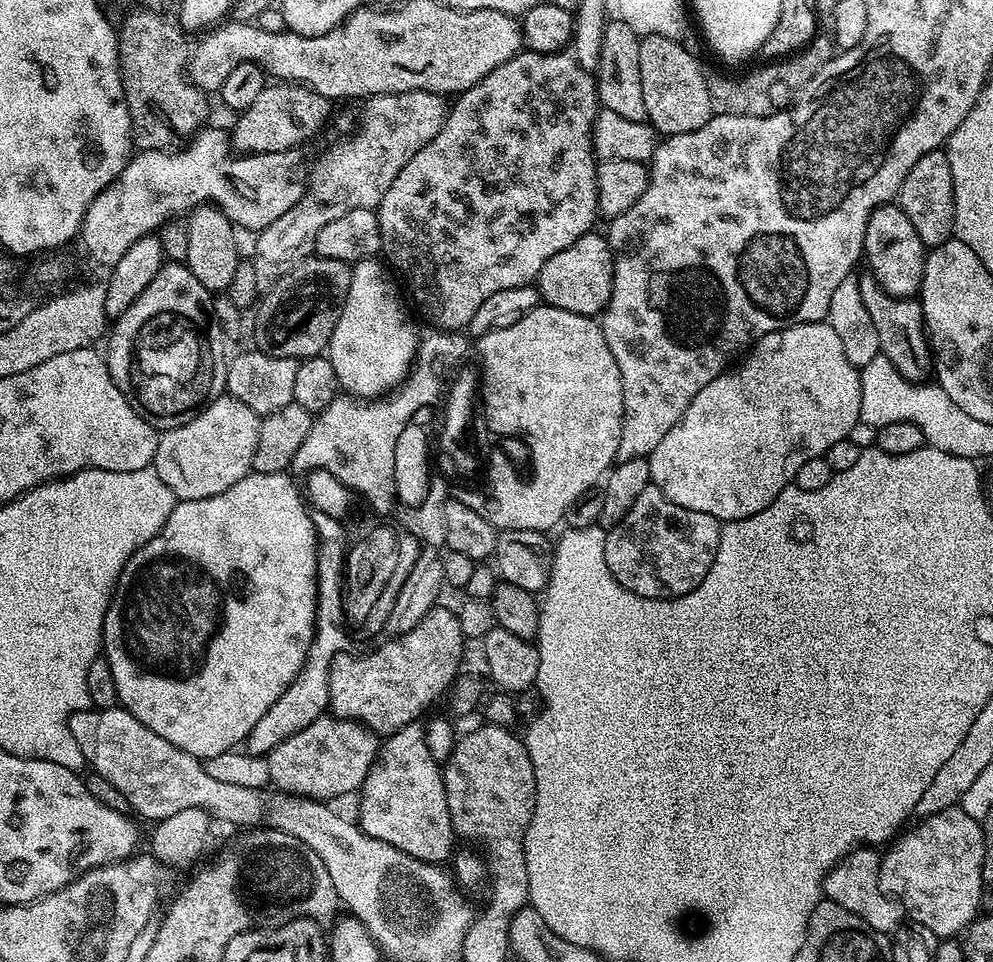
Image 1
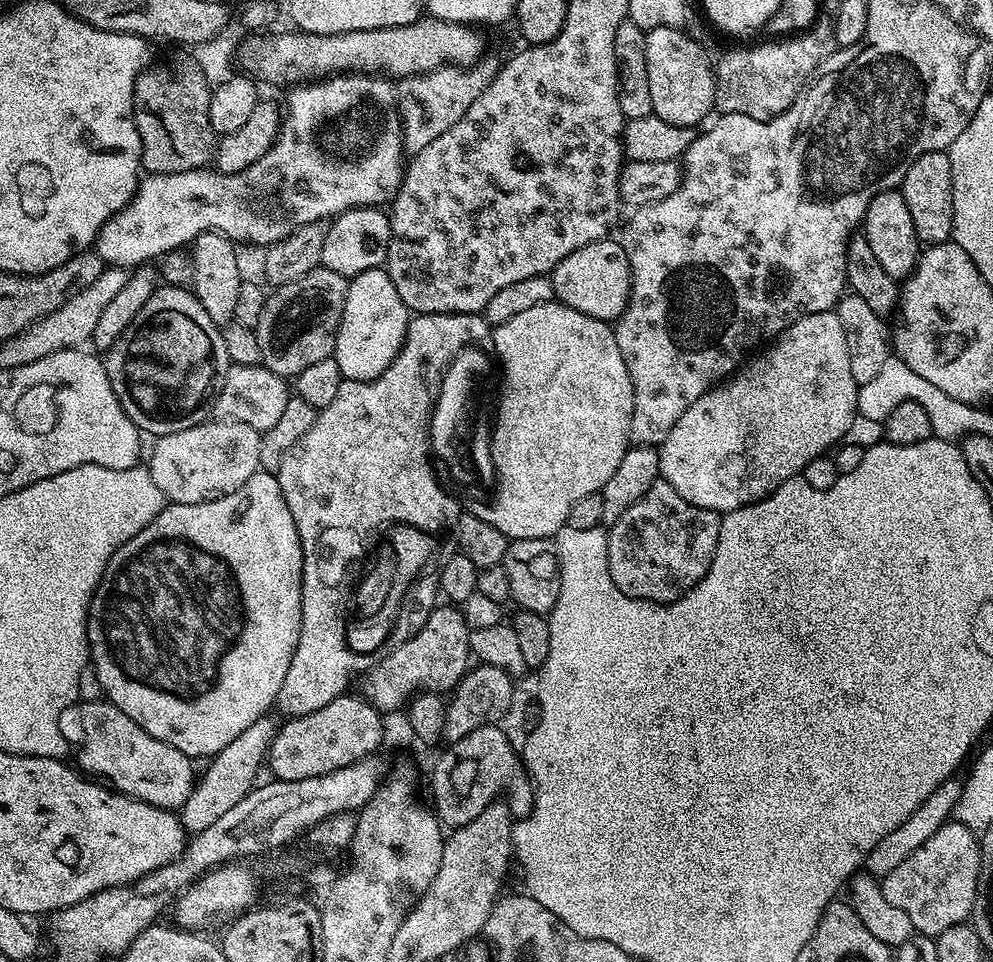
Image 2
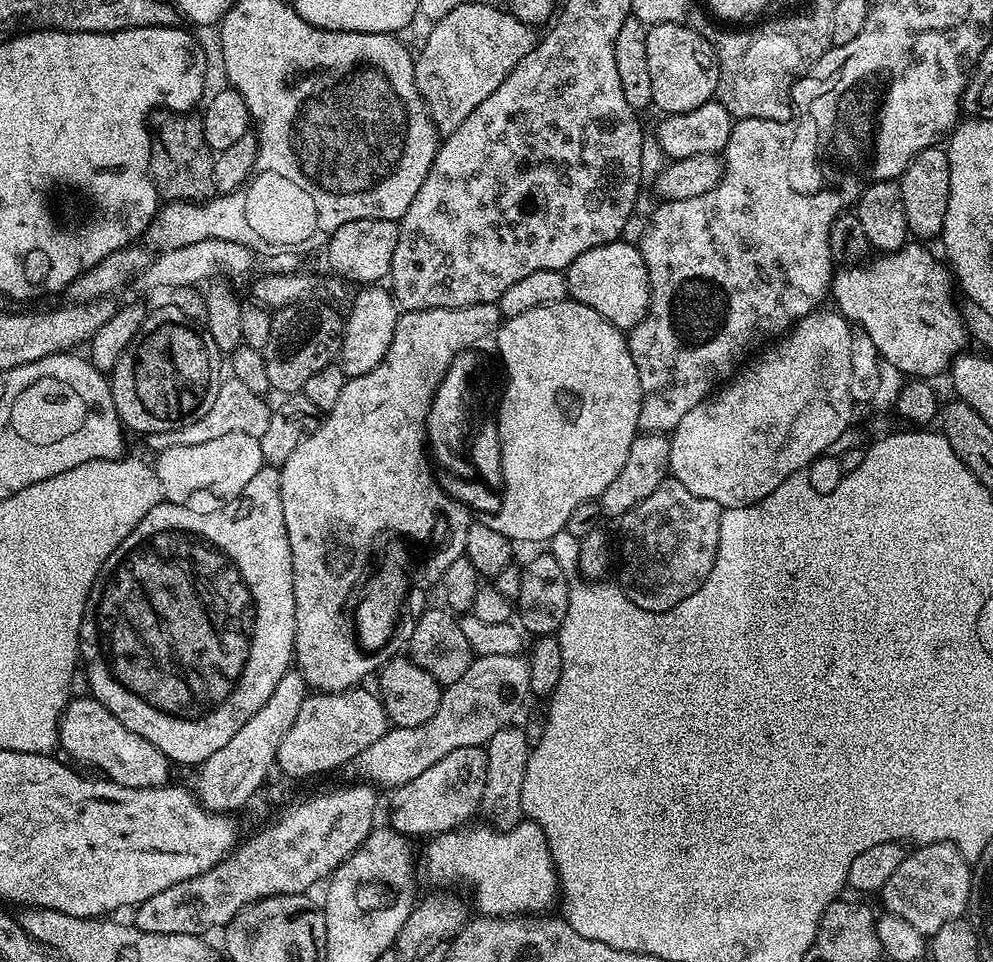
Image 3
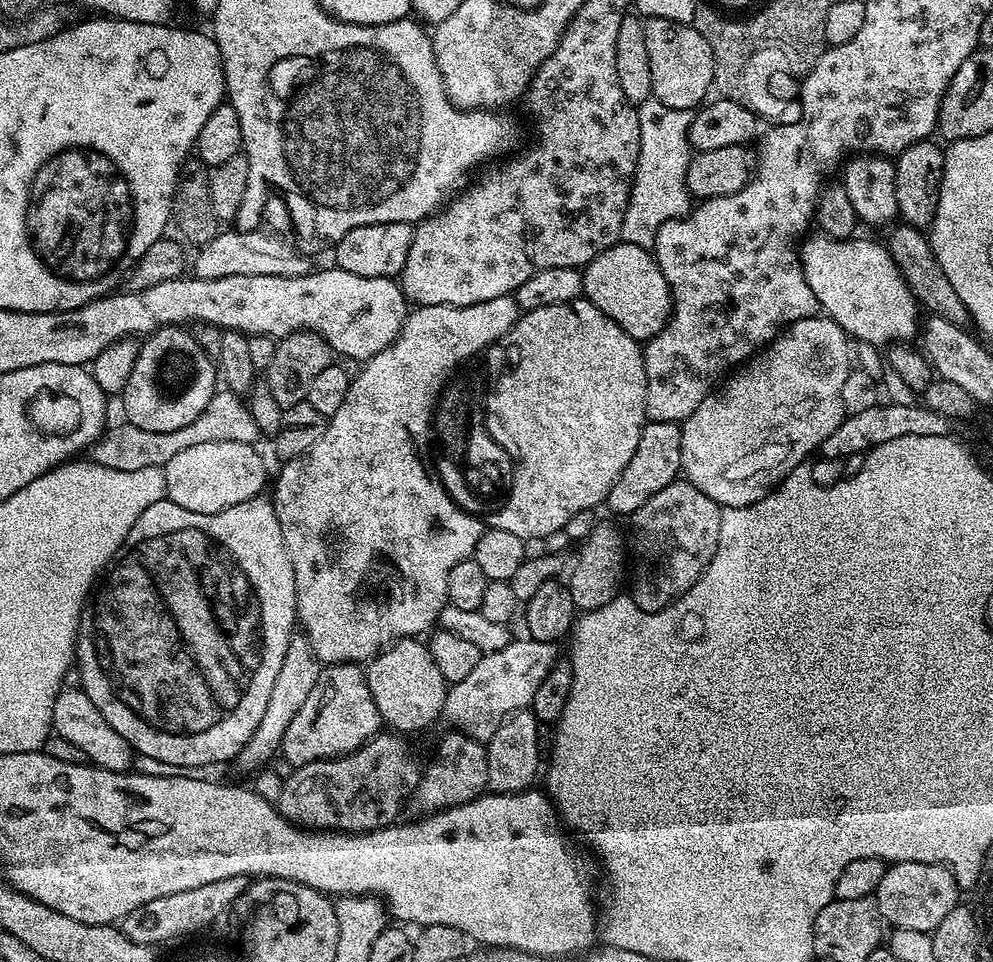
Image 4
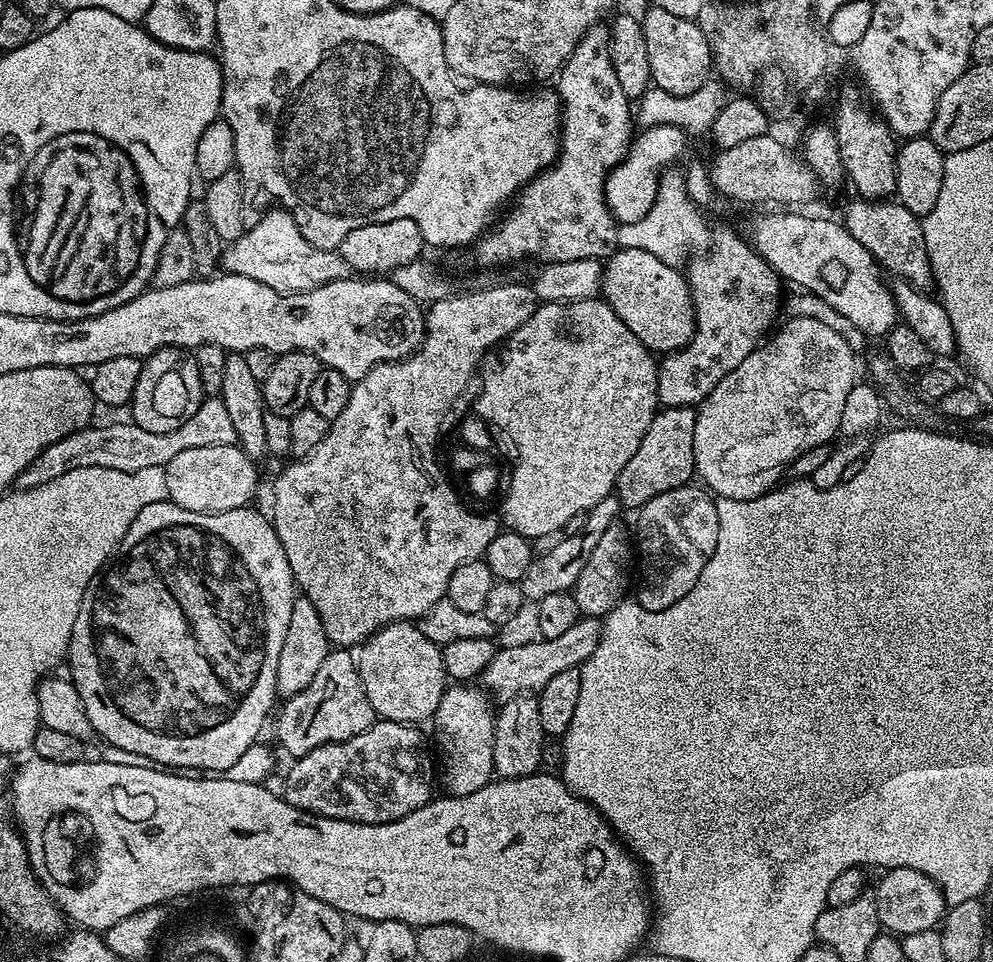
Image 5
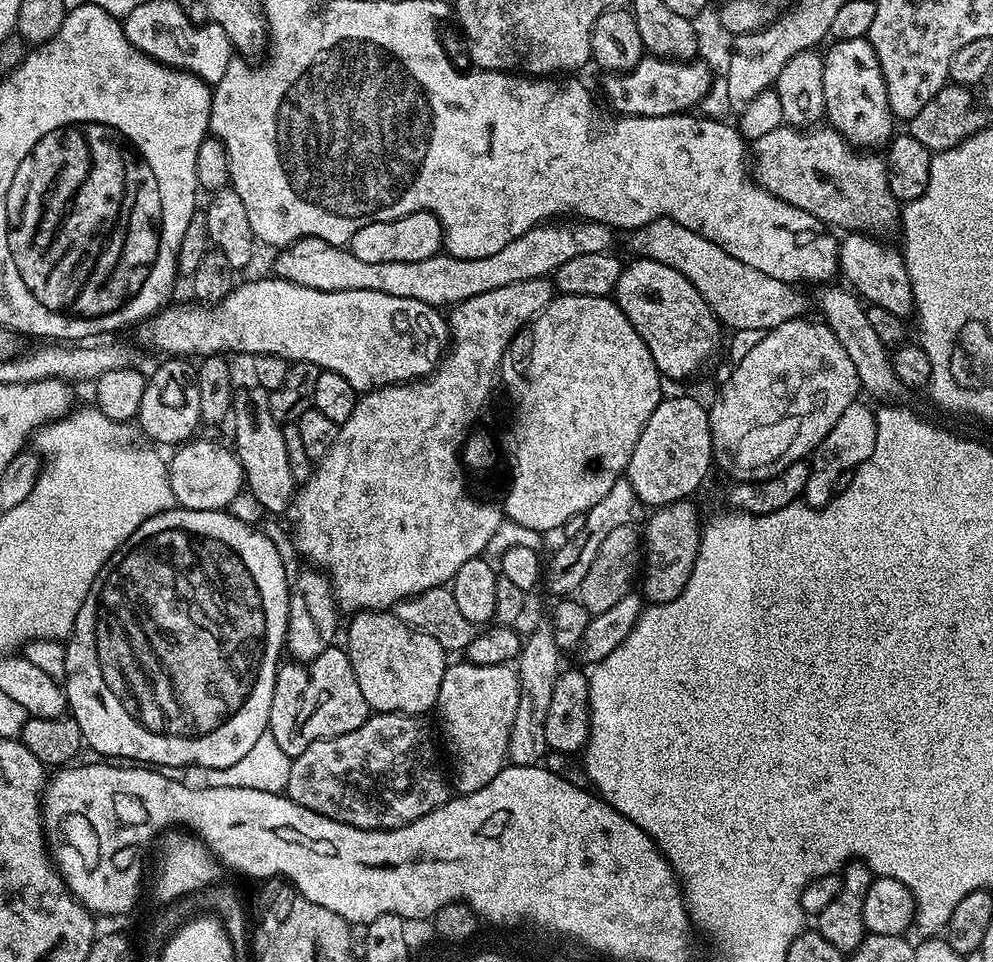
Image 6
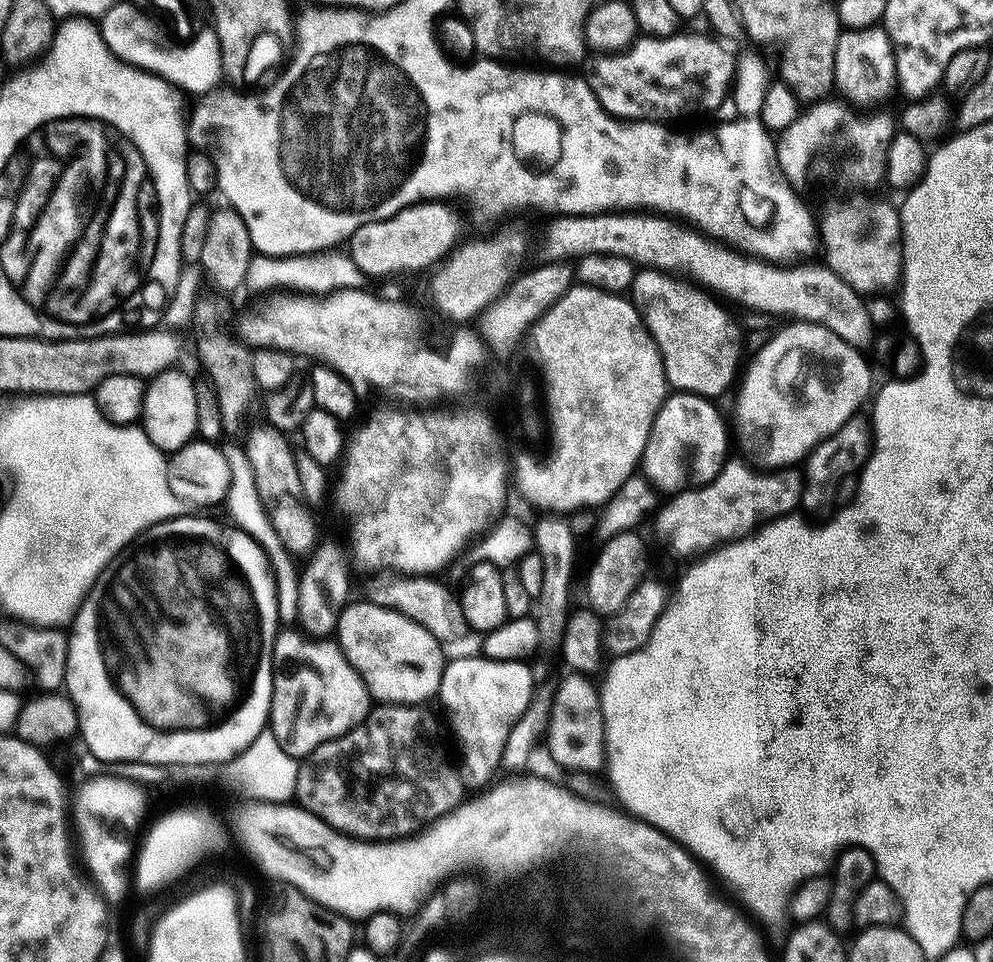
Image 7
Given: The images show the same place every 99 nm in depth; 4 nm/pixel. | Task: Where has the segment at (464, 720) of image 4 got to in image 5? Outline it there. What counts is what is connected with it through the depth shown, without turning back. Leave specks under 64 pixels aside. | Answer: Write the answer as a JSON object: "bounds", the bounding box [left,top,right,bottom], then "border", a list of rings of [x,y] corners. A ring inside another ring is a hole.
{"bounds":[482,616,602,702],"border":[[[585,616],[574,626],[570,626],[570,630],[565,630],[558,638],[536,638],[533,644],[512,644],[509,648],[501,647],[494,654],[494,658],[490,662],[490,666],[486,666],[482,677],[482,684],[485,689],[493,697],[497,696],[497,701],[503,702],[522,696],[525,694],[536,694],[542,686],[546,686],[546,682],[550,682],[550,678],[554,678],[554,674],[562,674],[562,670],[570,670],[571,668],[579,668],[590,658],[590,654],[594,654],[594,650],[600,645],[602,635],[602,624],[595,616]]]}

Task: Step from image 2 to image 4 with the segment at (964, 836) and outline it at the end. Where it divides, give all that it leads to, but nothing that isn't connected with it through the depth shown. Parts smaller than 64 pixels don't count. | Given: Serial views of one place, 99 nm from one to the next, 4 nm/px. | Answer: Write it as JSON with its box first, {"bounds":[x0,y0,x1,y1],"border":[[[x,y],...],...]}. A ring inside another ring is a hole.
{"bounds":[874,862,961,934],"border":[[[930,862],[889,863],[874,893],[876,908],[881,921],[892,928],[922,930],[931,934],[939,923],[954,910],[961,899],[961,889],[956,883],[952,869],[947,864]]]}

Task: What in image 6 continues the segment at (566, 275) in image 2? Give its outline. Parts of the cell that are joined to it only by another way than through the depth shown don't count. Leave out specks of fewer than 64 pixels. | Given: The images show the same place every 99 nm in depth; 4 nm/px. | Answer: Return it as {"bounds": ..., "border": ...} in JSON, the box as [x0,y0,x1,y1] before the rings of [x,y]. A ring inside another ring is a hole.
{"bounds":[614,260,722,380],"border":[[[654,260],[632,261],[633,264],[625,263],[620,269],[614,293],[616,305],[626,314],[630,326],[638,330],[642,342],[646,342],[646,350],[650,350],[661,377],[684,380],[715,354],[722,325],[702,295],[678,270]]]}

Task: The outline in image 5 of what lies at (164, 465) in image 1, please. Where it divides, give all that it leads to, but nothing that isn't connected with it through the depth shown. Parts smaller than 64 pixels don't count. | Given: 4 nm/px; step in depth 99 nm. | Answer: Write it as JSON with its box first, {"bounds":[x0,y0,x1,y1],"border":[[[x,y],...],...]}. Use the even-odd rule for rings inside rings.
{"bounds":[164,444,257,512],"border":[[[236,444],[202,446],[174,456],[164,468],[168,500],[195,512],[225,512],[243,508],[256,488],[257,465]]]}

